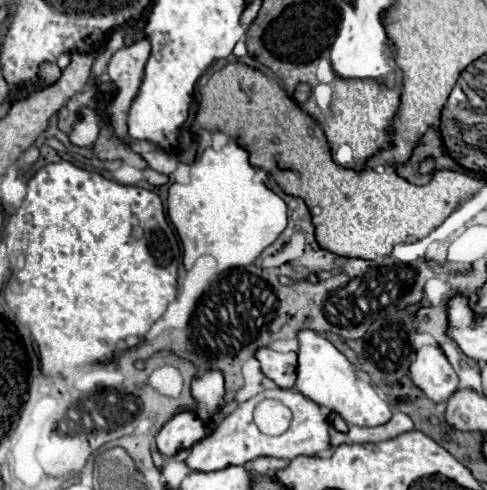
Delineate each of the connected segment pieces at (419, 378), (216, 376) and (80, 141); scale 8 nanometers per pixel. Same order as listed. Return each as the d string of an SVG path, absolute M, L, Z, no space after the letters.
M424 346L410 366L414 384L434 402L446 402L458 390L458 376L438 346Z
M208 370L204 374L198 374L192 382L192 394L196 398L198 416L202 420L210 420L218 406L224 402L224 378L216 370Z
M82 108L82 120L78 120L70 132L70 140L76 146L82 148L92 148L94 140L98 138L100 130L100 116L94 114L90 108Z

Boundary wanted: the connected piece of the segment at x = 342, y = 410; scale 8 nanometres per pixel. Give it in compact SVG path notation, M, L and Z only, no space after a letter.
M304 330L298 332L298 390L316 402L318 406L324 406L336 414L340 414L350 426L382 426L392 418L392 410L386 400L382 400L376 392L376 388L368 382L368 378L356 374L352 364L346 360L342 352L338 352L324 336Z

